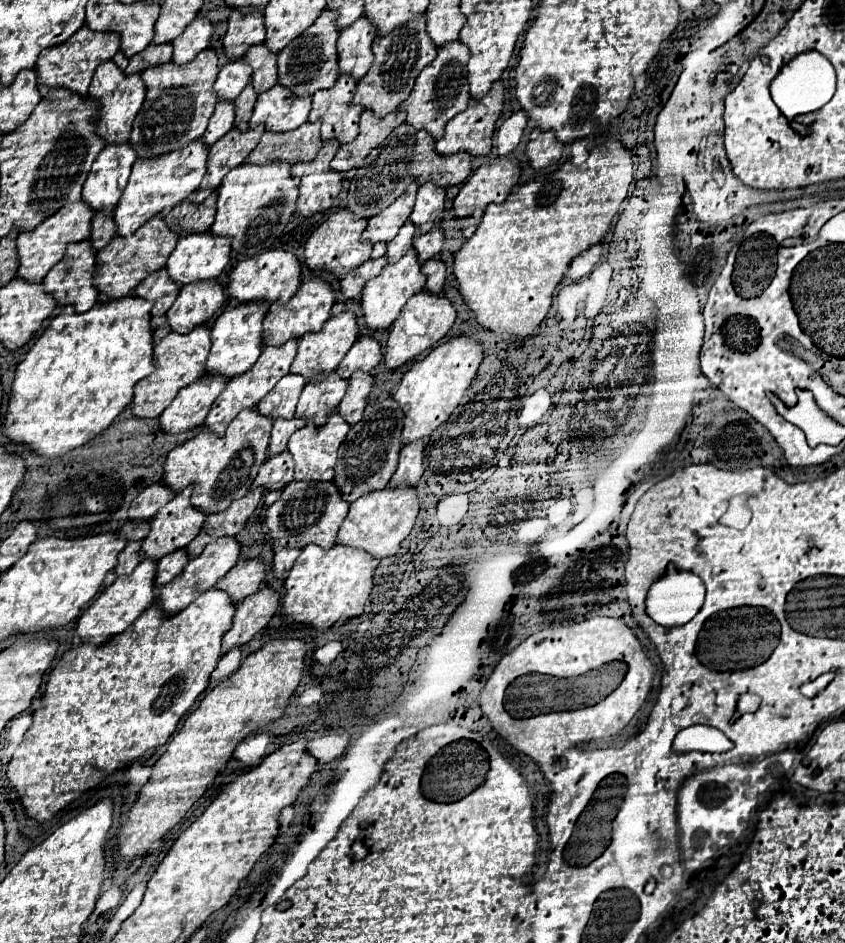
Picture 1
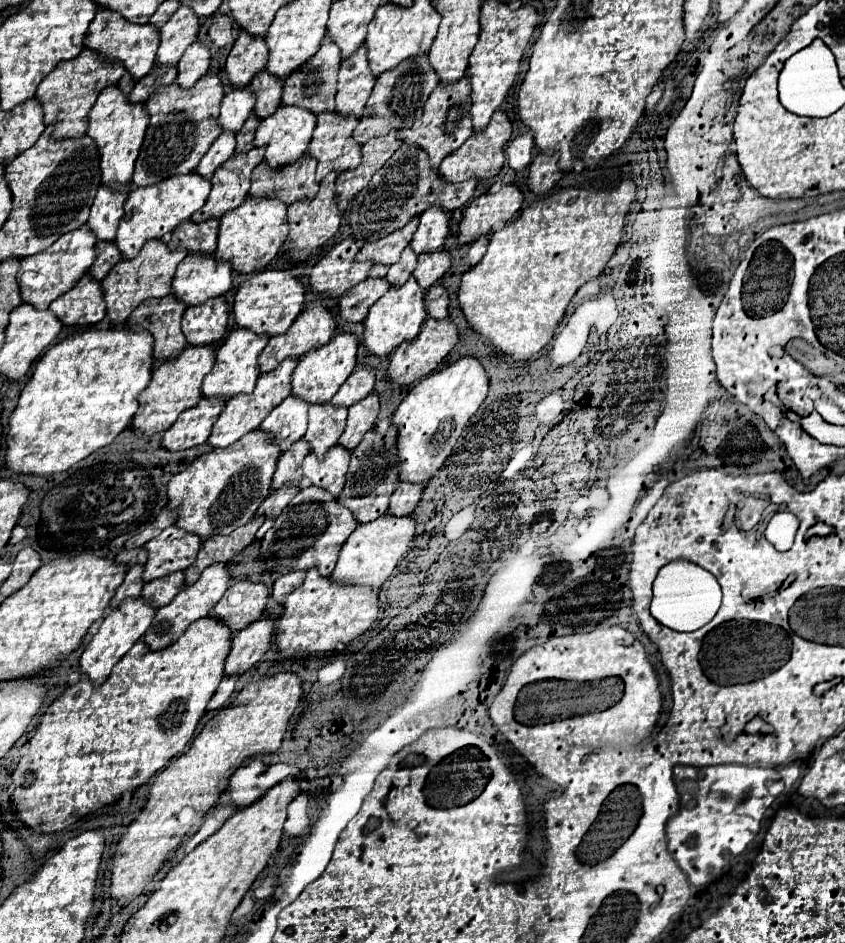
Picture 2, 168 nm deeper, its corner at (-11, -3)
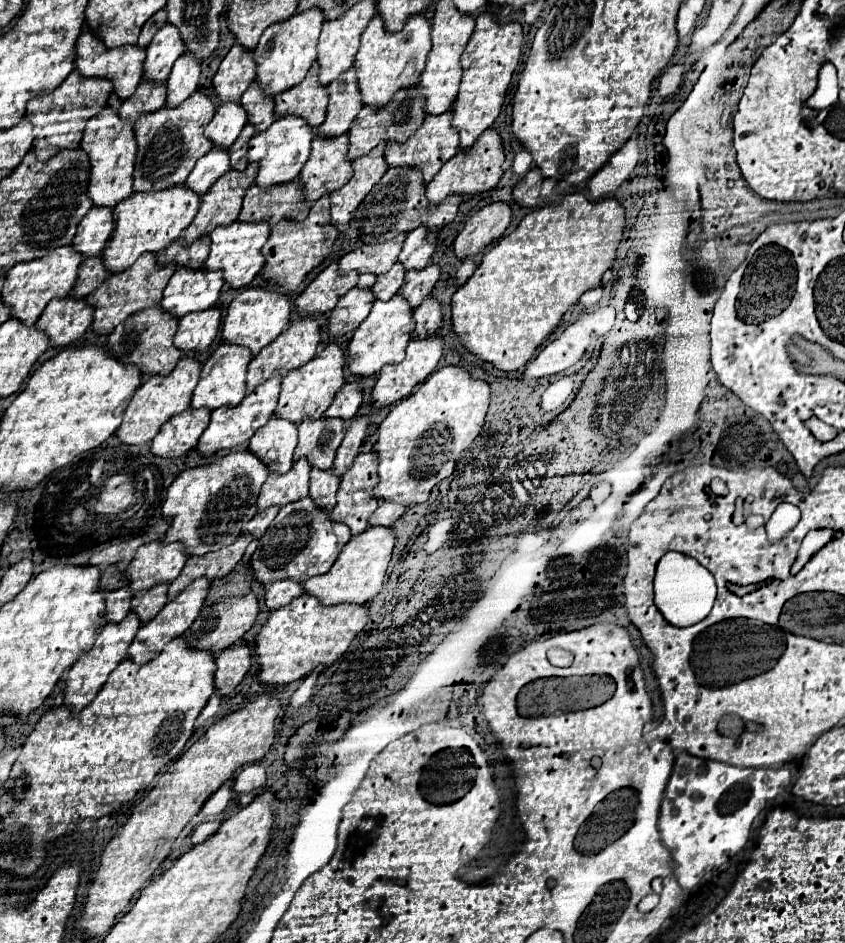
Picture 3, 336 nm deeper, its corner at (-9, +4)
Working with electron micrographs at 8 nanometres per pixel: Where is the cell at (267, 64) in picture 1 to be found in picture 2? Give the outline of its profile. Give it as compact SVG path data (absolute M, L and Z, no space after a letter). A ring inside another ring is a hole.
M266 71L258 73L250 83L250 91L254 91L256 95L254 113L258 119L266 119L274 115L274 111L280 107L282 81L276 81L276 77L272 77L270 73Z

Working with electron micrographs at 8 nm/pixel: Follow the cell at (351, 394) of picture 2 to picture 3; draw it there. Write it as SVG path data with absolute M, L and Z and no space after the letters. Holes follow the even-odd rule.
M348 382L334 396L334 402L324 412L324 416L338 416L342 420L348 420L348 418L352 418L356 414L360 404L362 404L362 388L356 382Z

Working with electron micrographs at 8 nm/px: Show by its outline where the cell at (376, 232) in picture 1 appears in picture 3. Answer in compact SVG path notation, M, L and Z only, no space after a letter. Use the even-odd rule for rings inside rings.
M398 234L390 242L360 246L360 248L348 252L346 256L340 258L340 274L348 274L350 270L374 272L374 274L388 272L392 268L392 264L398 260L404 238L406 238L406 234Z

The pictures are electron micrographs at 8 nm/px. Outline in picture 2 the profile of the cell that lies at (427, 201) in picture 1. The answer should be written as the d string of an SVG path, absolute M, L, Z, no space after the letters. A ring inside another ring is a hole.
M426 209L420 215L420 225L410 241L410 249L416 255L422 253L434 253L444 245L444 239L448 235L448 221L450 217L442 209Z

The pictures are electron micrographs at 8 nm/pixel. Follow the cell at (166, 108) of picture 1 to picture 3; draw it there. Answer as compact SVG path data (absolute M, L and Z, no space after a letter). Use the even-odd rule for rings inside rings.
M196 90L190 98L186 98L186 102L178 106L166 104L162 110L154 110L154 114L142 114L142 118L138 118L134 126L138 140L134 190L150 192L184 184L198 158L202 158L212 148L210 140L204 136L204 128L208 126L214 114L216 104L212 98L208 98L204 90Z

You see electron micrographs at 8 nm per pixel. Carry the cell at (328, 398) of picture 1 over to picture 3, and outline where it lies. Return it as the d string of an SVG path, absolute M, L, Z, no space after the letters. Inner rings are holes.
M304 418L298 426L300 438L294 452L294 460L306 456L312 466L322 470L330 468L336 456L336 448L344 438L344 420L340 418Z

